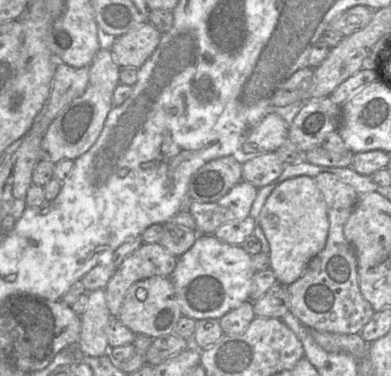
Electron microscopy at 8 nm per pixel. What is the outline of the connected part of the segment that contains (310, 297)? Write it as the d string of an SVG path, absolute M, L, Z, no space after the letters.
M323 172L314 178L325 200L329 231L324 249L308 264L301 278L286 286L290 312L305 326L335 334L360 334L375 311L362 296L359 287L357 258L344 236L344 226L352 214L360 195L338 176Z

